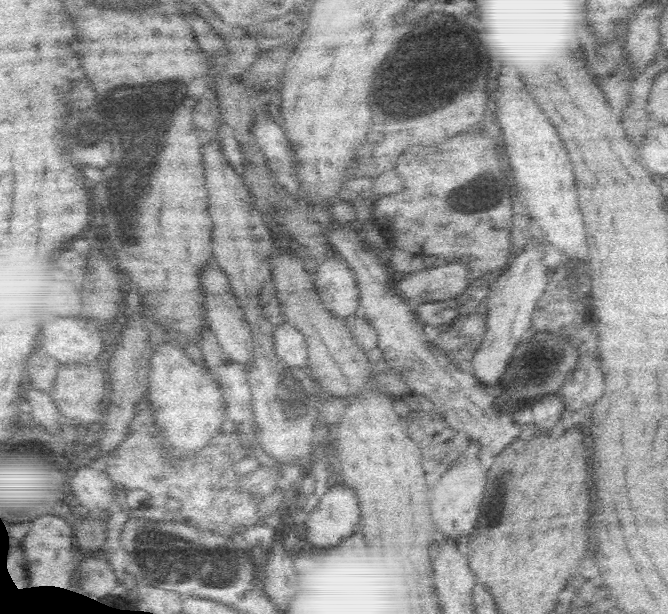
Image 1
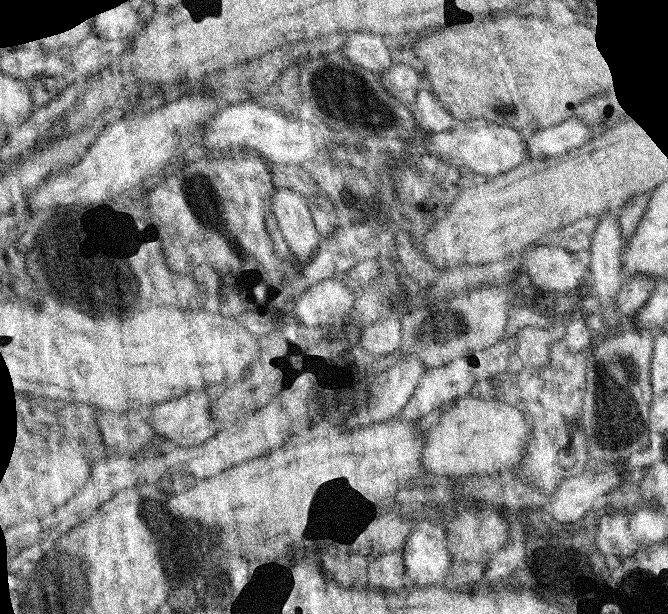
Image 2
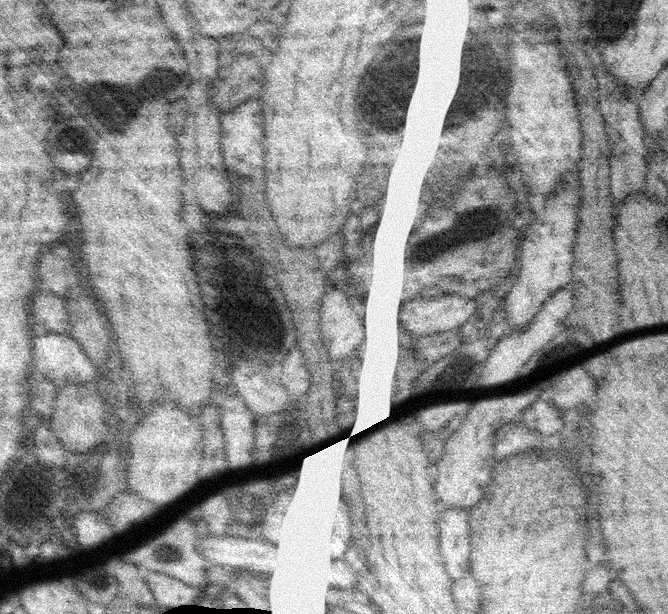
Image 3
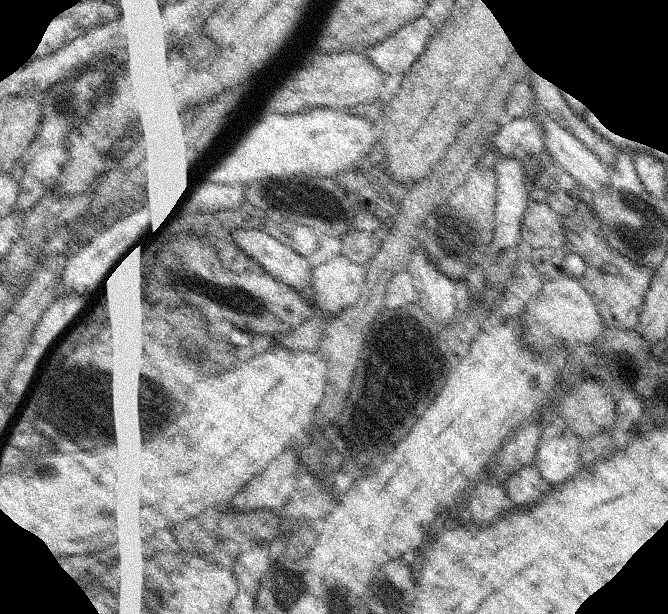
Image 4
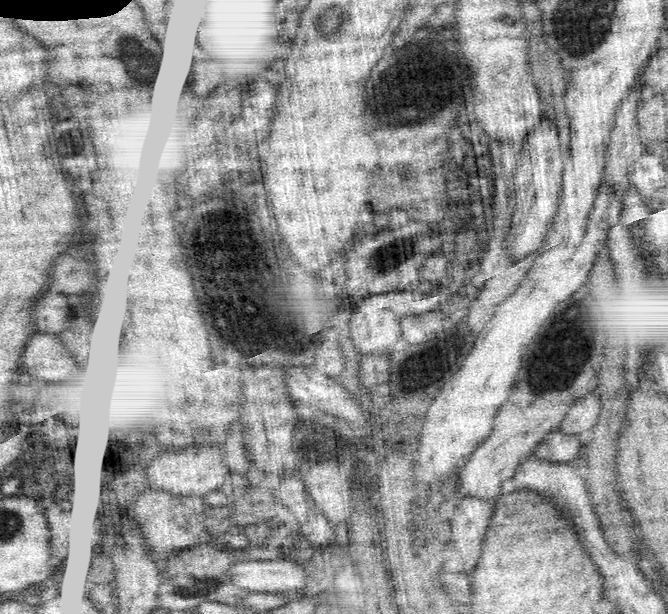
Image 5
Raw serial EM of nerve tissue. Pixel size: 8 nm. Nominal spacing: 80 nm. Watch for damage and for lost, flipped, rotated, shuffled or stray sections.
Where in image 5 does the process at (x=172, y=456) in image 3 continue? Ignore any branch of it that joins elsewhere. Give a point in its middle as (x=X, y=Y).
(x=195, y=474)

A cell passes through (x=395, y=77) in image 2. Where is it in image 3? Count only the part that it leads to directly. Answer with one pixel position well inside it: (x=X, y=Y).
(x=543, y=420)

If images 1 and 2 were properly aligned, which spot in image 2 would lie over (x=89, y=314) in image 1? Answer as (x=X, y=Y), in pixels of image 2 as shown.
(x=393, y=545)

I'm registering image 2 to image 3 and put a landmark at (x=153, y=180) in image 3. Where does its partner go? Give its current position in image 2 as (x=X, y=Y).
(x=241, y=493)

